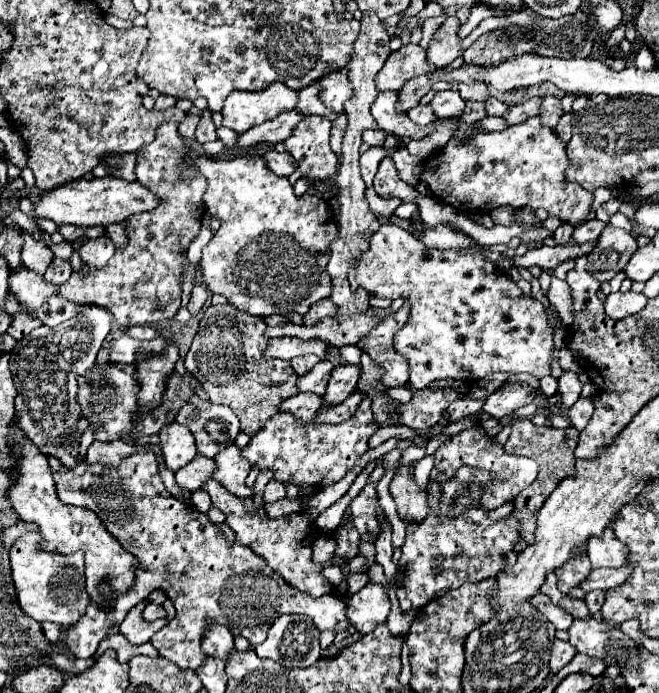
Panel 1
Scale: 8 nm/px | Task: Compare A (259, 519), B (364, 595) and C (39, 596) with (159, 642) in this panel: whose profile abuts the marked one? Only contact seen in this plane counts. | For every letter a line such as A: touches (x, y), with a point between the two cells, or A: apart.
A: touches (272, 567)
B: touches (344, 604)
C: touches (77, 620)

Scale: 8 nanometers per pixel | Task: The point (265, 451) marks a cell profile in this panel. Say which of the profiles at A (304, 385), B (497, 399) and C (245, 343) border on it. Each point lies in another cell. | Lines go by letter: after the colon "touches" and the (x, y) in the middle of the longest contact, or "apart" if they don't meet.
A: apart
B: apart
C: touches (265, 424)

